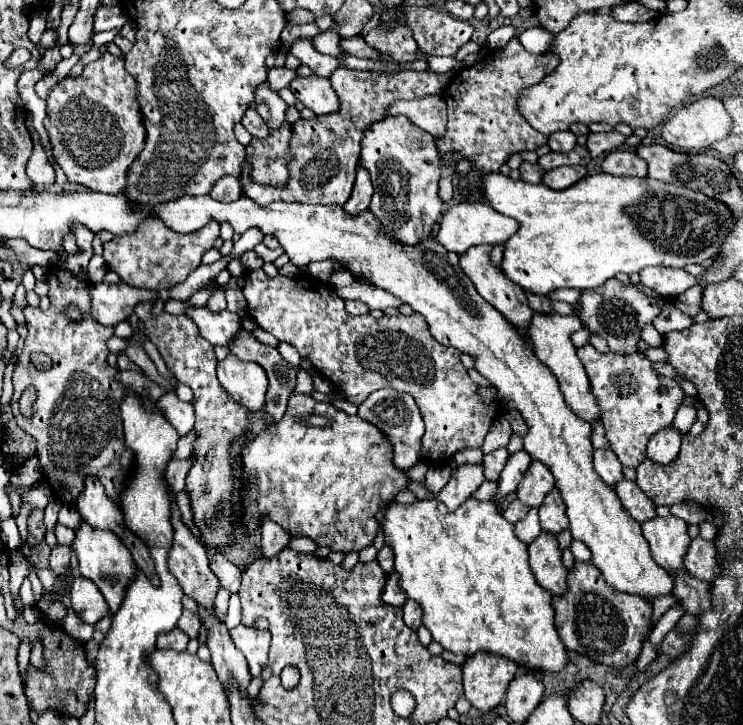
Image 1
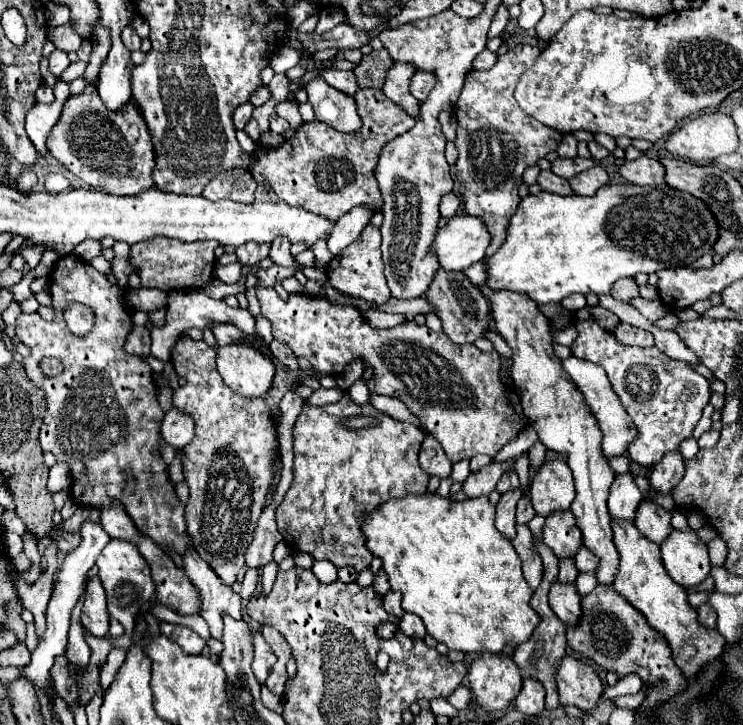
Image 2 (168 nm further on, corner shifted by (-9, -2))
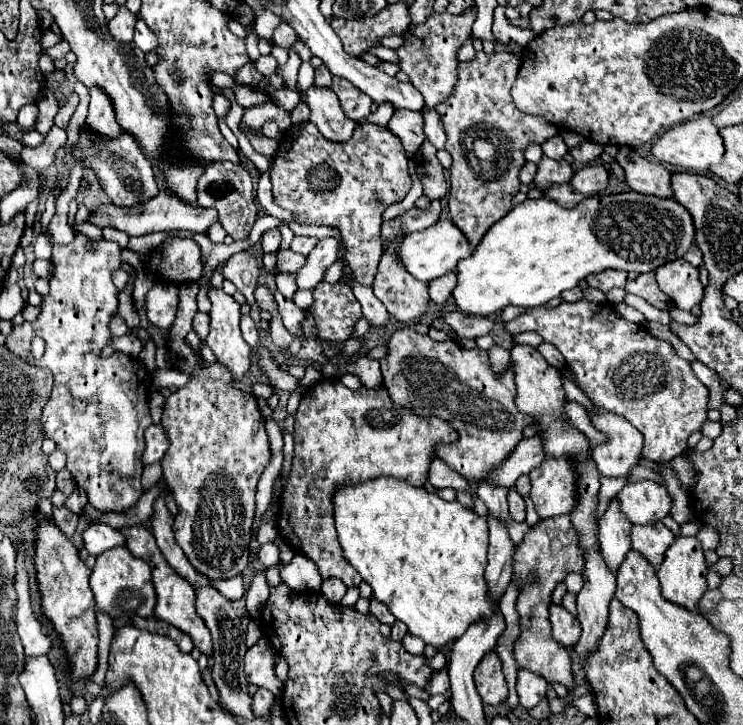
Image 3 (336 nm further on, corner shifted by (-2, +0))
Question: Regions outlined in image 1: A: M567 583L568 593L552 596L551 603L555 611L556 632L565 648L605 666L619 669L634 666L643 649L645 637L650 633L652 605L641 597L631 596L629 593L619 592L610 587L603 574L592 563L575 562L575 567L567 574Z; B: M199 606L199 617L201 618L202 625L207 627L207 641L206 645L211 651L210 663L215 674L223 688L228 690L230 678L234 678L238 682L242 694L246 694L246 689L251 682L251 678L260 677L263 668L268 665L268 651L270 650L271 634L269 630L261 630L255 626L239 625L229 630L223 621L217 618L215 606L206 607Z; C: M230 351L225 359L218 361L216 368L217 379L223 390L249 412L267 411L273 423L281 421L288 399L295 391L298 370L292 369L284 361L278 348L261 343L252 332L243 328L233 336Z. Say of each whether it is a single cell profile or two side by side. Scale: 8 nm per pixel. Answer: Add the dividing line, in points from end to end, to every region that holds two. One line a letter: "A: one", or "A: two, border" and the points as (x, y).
A: one
B: two, border (230, 630), (230, 639), (244, 657), (247, 672), (252, 677)
C: two, border (230, 353), (243, 360), (256, 362), (264, 371), (267, 378), (267, 390), (263, 410)

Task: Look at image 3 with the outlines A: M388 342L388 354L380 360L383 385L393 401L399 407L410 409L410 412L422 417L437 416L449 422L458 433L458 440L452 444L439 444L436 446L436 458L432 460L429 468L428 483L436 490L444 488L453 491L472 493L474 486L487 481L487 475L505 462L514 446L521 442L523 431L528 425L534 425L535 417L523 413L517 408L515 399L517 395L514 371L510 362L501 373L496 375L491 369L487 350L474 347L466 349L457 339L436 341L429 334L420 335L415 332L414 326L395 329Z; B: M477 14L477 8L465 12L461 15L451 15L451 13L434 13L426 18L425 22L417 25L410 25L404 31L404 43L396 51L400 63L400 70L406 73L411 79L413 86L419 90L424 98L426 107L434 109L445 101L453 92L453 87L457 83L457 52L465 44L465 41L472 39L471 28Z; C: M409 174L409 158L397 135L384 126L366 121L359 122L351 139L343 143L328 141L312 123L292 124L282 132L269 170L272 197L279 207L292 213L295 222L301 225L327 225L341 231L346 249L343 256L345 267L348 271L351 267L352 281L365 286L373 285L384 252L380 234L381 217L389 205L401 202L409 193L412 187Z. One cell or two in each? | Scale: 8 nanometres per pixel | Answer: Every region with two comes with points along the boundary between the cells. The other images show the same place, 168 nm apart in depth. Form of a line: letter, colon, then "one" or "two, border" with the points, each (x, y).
A: two, border (436, 458), (441, 458), (464, 476), (473, 486)
B: one
C: one

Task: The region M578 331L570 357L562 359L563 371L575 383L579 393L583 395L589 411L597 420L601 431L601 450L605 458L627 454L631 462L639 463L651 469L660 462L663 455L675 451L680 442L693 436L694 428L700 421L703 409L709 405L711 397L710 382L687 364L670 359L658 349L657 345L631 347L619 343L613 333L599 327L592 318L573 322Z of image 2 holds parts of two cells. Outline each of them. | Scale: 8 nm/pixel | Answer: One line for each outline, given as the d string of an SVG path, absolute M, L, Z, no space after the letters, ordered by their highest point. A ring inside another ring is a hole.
M592 318L575 321L573 326L578 331L578 338L572 345L571 353L602 366L637 431L637 436L627 446L627 457L632 463L651 469L663 455L675 451L680 442L693 436L703 409L710 402L709 380L695 373L687 362L667 357L657 345L645 348L619 343L612 332L599 327Z
M574 354L568 359L562 359L563 371L575 383L579 393L583 395L589 411L597 420L601 431L601 450L605 458L618 457L627 454L627 446L637 436L637 431L633 427L627 411L624 409L620 399L611 387L611 383L602 366L597 366L586 359L579 359Z

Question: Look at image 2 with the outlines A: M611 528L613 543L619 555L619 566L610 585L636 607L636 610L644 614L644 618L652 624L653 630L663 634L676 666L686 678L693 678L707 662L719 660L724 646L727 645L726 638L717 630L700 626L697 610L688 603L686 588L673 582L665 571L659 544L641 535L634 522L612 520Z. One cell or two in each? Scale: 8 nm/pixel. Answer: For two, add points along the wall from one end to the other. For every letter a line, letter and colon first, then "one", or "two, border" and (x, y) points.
A: one

